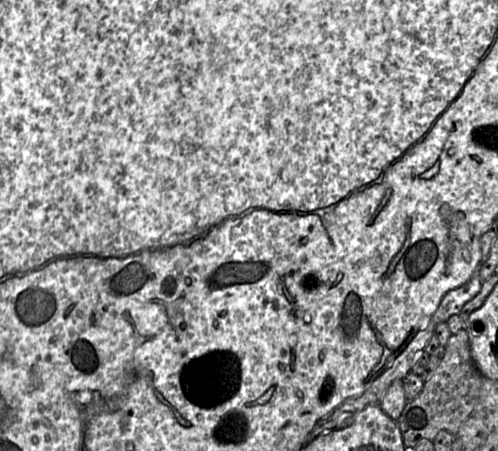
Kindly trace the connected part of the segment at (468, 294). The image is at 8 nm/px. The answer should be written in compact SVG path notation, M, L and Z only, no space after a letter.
M475 274L465 284L450 290L443 296L429 321L436 326L453 315L459 315L463 306L480 292L481 287L482 281Z

